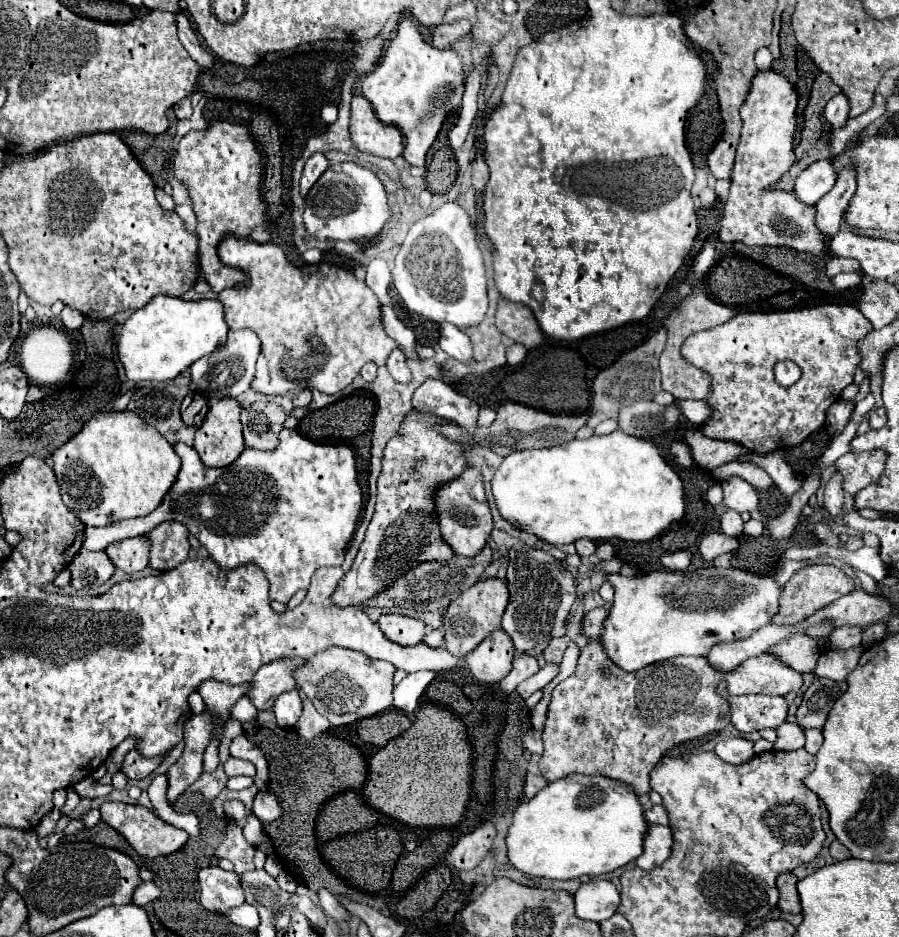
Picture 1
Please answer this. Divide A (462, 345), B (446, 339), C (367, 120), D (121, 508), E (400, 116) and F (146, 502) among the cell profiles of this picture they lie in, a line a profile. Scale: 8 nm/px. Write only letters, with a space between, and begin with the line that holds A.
A B
C
D F
E

